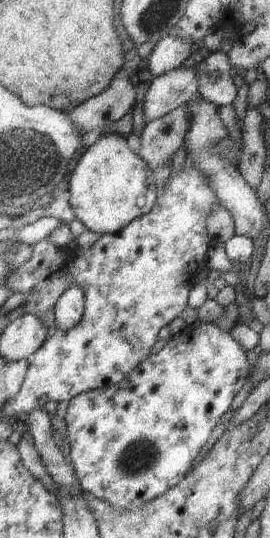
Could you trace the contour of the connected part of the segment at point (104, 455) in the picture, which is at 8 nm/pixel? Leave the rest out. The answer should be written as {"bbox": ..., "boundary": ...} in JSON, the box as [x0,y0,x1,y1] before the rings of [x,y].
{"bbox":[64,320,251,511],"boundary":[[[196,320],[192,325],[186,326],[179,335],[170,337],[161,350],[142,361],[140,366],[132,370],[122,382],[107,389],[94,389],[74,397],[69,402],[64,420],[67,427],[67,447],[69,448],[70,462],[75,467],[80,488],[100,500],[109,502],[116,508],[133,511],[142,509],[147,502],[154,501],[158,497],[162,497],[171,488],[177,487],[192,472],[192,464],[198,458],[198,454],[204,450],[204,446],[210,442],[212,430],[216,428],[216,424],[220,423],[222,416],[232,408],[232,402],[238,396],[238,392],[246,386],[246,380],[251,371],[251,364],[248,362],[246,351],[244,346],[240,346],[234,340],[230,331],[225,332],[214,323],[202,323]]]}

